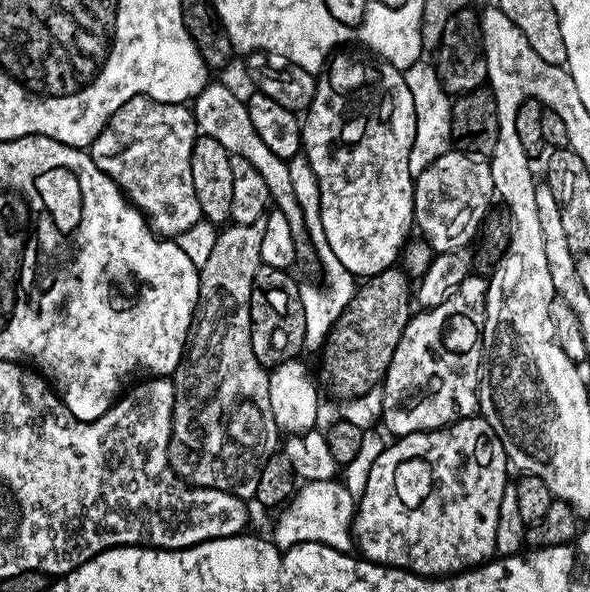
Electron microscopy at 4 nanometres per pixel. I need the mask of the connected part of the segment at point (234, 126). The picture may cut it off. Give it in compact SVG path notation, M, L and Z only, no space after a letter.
M208 83L193 102L193 112L198 132L205 137L217 139L221 147L231 152L232 157L244 157L261 171L261 179L265 179L265 187L269 187L269 195L274 208L283 212L285 219L289 219L289 227L299 231L304 228L301 207L297 203L297 195L293 195L293 179L289 175L289 167L286 161L282 161L269 147L265 147L261 135L253 128L253 122L249 119L246 100L238 97L227 85L215 85Z

